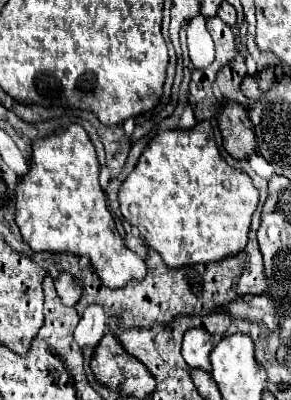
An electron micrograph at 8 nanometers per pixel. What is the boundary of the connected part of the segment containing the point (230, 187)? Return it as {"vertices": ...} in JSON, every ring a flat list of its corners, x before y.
{"vertices":[[199,122,191,130,165,130,159,132,143,150,135,170,127,176,119,190,121,214,125,220,139,228,139,234,145,242,161,254,163,262,169,268,183,268,193,264,209,264,219,262,229,256,237,256,243,252,247,244,247,230,251,224,251,214,255,212,259,202,259,192,253,186,251,178,231,168,221,156,211,124]]}

